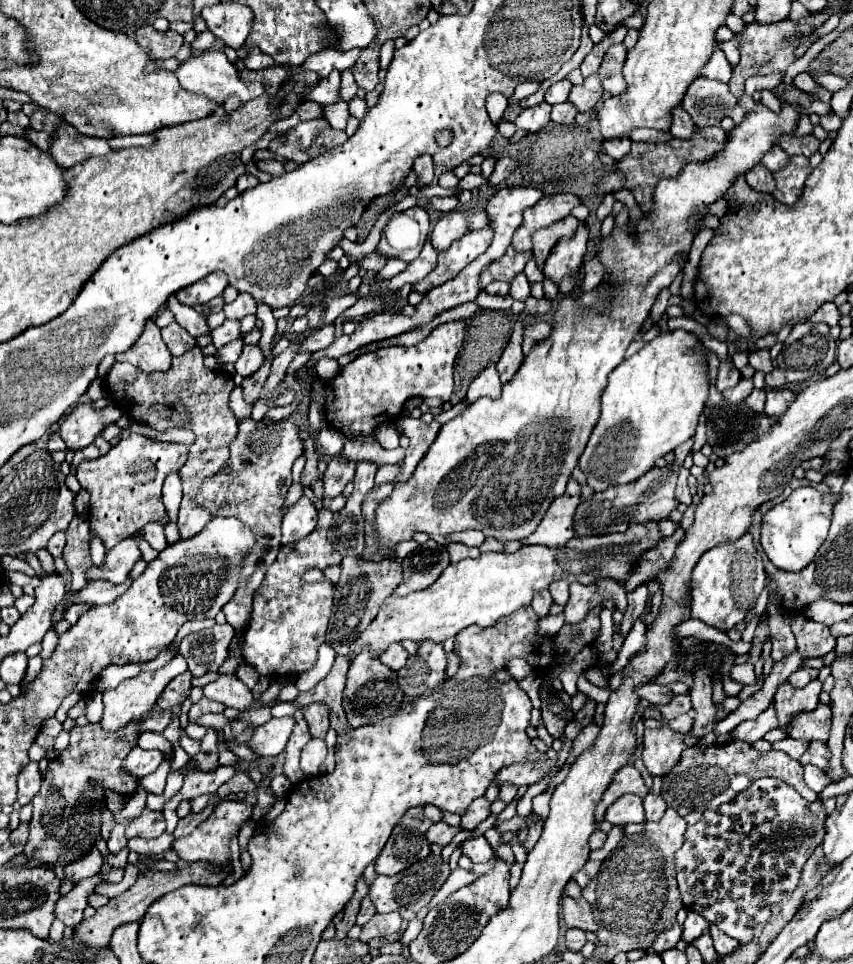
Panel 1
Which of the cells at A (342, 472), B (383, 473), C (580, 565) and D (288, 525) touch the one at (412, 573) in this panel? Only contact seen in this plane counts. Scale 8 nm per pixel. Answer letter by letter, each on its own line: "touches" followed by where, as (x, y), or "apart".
A: apart
B: apart
C: touches (424, 588)
D: apart

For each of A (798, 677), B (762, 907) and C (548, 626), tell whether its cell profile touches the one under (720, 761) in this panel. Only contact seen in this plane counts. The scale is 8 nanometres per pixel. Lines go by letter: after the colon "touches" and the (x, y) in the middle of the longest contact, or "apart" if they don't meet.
A: apart
B: touches (754, 782)
C: apart

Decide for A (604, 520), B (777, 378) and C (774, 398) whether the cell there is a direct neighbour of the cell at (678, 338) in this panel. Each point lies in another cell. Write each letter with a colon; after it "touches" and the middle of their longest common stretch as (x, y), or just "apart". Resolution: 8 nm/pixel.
A: touches (626, 482)
B: apart
C: apart

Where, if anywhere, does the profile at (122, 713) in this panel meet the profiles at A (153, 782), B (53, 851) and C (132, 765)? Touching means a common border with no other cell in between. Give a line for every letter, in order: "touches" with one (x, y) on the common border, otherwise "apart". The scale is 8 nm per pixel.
A: apart
B: touches (116, 730)
C: apart

